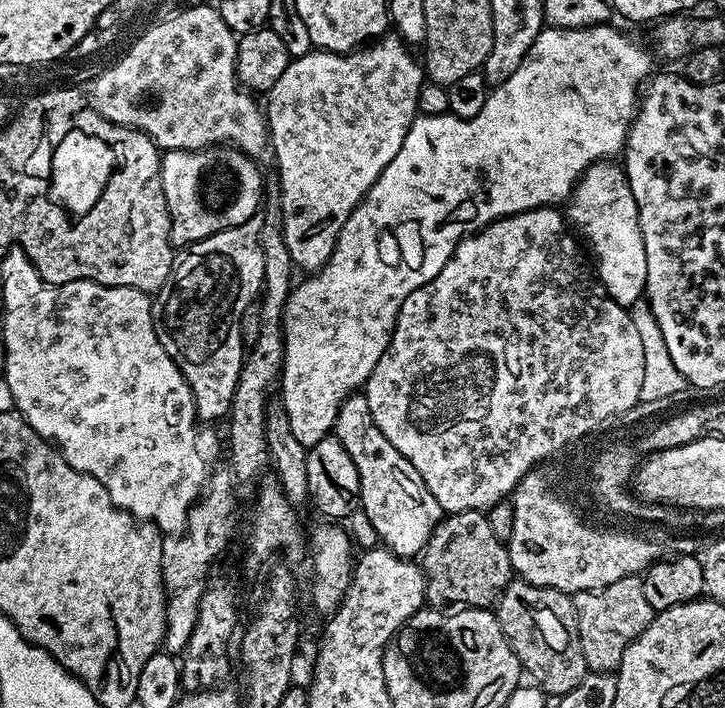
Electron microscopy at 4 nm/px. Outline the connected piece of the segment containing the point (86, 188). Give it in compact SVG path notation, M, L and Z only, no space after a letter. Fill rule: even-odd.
M71 130L64 137L55 141L52 149L52 174L50 177L50 195L57 205L60 204L73 217L79 218L87 214L102 198L102 190L106 190L106 182L112 177L118 163L117 153L100 136L88 130Z

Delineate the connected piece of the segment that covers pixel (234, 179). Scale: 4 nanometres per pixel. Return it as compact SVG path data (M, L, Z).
M235 146L197 148L188 152L173 148L163 153L160 162L162 190L172 218L173 245L187 246L216 232L242 226L257 215L262 204L264 176L253 157Z

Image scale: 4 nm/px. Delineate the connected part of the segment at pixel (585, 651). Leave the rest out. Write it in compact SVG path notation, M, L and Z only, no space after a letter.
M640 576L618 578L618 582L595 588L593 592L577 592L572 596L572 604L576 608L582 654L594 672L615 673L622 662L622 654L626 654L626 646L650 626L654 615L650 602L646 602L646 593L642 591Z

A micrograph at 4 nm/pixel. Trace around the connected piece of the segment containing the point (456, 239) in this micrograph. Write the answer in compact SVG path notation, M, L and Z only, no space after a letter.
M611 23L578 30L545 27L544 31L538 34L534 46L530 46L526 58L522 58L522 66L518 66L518 70L514 70L514 74L510 74L506 82L495 85L489 91L486 106L482 106L482 114L474 114L474 118L469 120L451 114L447 116L417 115L413 120L406 134L406 142L402 142L402 150L394 154L390 166L382 170L374 186L370 186L368 195L350 214L350 218L346 218L346 226L342 226L338 234L336 248L328 263L319 272L304 278L301 284L299 281L293 287L284 307L284 370L280 374L278 392L284 399L286 414L289 415L290 428L294 432L294 437L298 438L298 442L304 448L312 448L335 429L338 410L342 402L346 402L348 396L359 393L363 389L374 366L378 366L378 358L382 358L382 354L388 349L392 331L396 329L396 319L402 302L406 302L411 292L418 290L423 284L436 277L438 270L446 266L446 262L461 242L468 236L481 232L485 226L494 223L495 220L501 220L503 216L512 216L515 212L525 212L535 208L563 205L572 195L576 184L590 165L601 163L605 158L619 157L623 153L628 143L628 127L632 125L632 119L636 116L642 85L653 71L651 70L653 57L647 47L644 49L638 41L631 40L626 33L619 32L618 29L612 27Z

